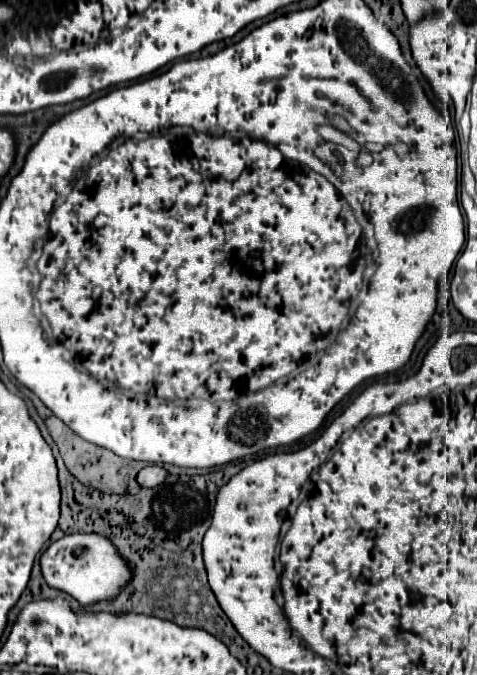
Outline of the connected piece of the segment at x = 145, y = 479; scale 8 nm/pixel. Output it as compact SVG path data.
M152 464L152 466L146 466L138 472L138 484L146 486L146 488L154 488L154 486L162 484L166 480L166 476L168 476L168 472L162 466Z

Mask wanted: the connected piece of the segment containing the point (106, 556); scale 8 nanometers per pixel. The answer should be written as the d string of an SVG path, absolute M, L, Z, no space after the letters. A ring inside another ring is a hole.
M70 534L48 546L40 558L42 576L46 584L54 590L70 594L80 608L88 608L96 602L116 600L120 590L132 580L132 568L126 558L110 544L108 536L102 534Z

